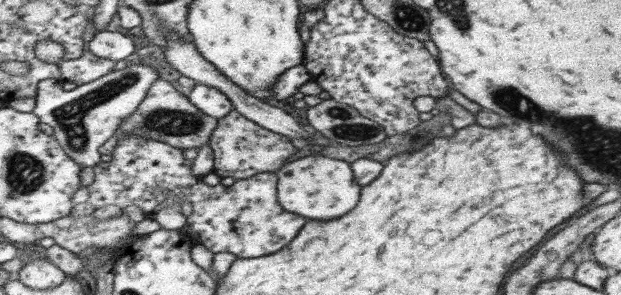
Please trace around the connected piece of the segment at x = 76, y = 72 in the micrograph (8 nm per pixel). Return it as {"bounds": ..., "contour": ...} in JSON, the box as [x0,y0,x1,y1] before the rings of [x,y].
{"bounds":[60,50,116,86],"contour":[[[89,50],[84,51],[80,58],[64,61],[64,65],[60,67],[63,71],[61,81],[69,81],[78,86],[110,74],[116,68],[116,61],[100,58]]]}

